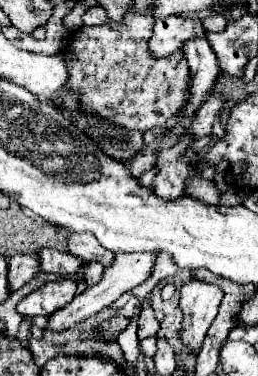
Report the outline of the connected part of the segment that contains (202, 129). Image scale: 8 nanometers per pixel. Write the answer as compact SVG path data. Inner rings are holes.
M212 95L194 115L194 121L192 125L186 129L190 131L192 139L200 139L200 137L208 137L212 133L212 125L214 125L214 119L216 119L216 113L220 111L222 107L222 99L218 95Z

